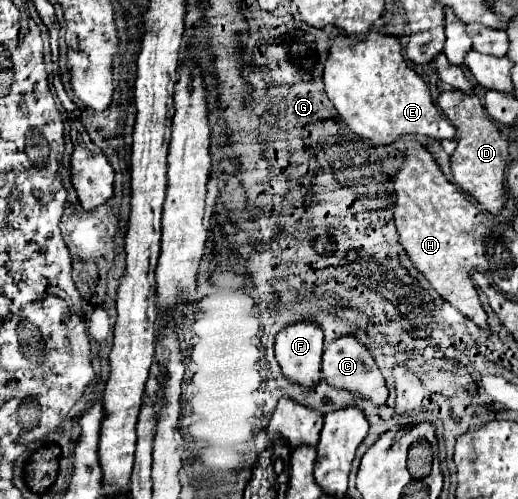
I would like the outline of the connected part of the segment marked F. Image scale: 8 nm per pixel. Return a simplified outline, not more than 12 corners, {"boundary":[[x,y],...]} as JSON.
{"boundary":[[291,322],[275,336],[283,374],[301,386],[321,376],[323,330]]}

